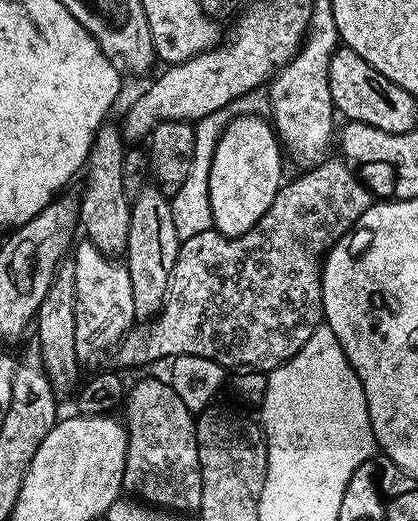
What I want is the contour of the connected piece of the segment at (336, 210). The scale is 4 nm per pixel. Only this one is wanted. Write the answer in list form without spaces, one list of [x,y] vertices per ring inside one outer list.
[[[326,158],[317,167],[302,173],[298,180],[282,183],[267,214],[247,234],[224,236],[222,232],[210,230],[183,240],[161,312],[150,328],[137,326],[121,337],[111,352],[118,364],[114,365],[126,370],[141,368],[164,356],[198,356],[214,360],[229,370],[272,370],[295,356],[303,342],[323,323],[323,257],[375,203],[375,196],[365,189],[364,182],[352,172],[354,169],[344,159],[336,159]]]

